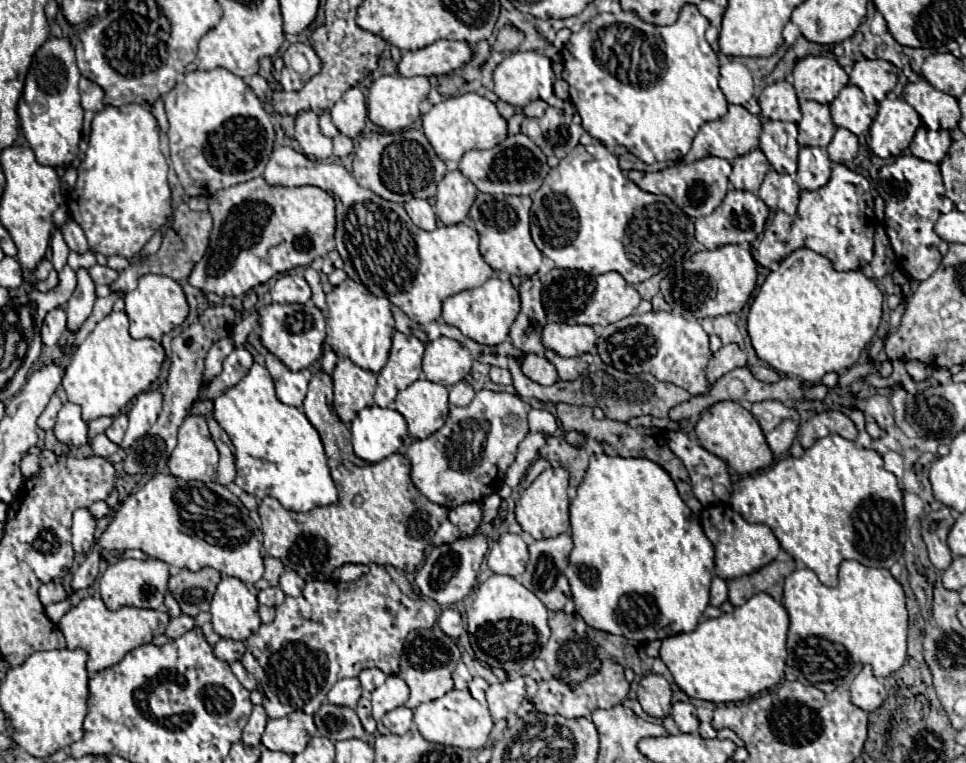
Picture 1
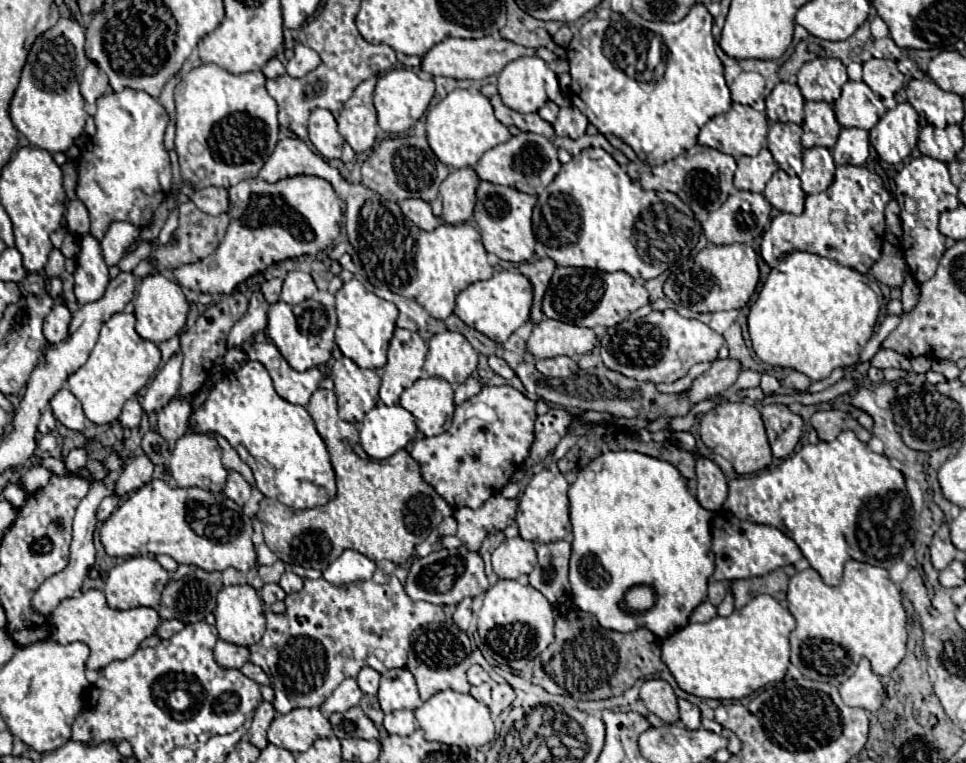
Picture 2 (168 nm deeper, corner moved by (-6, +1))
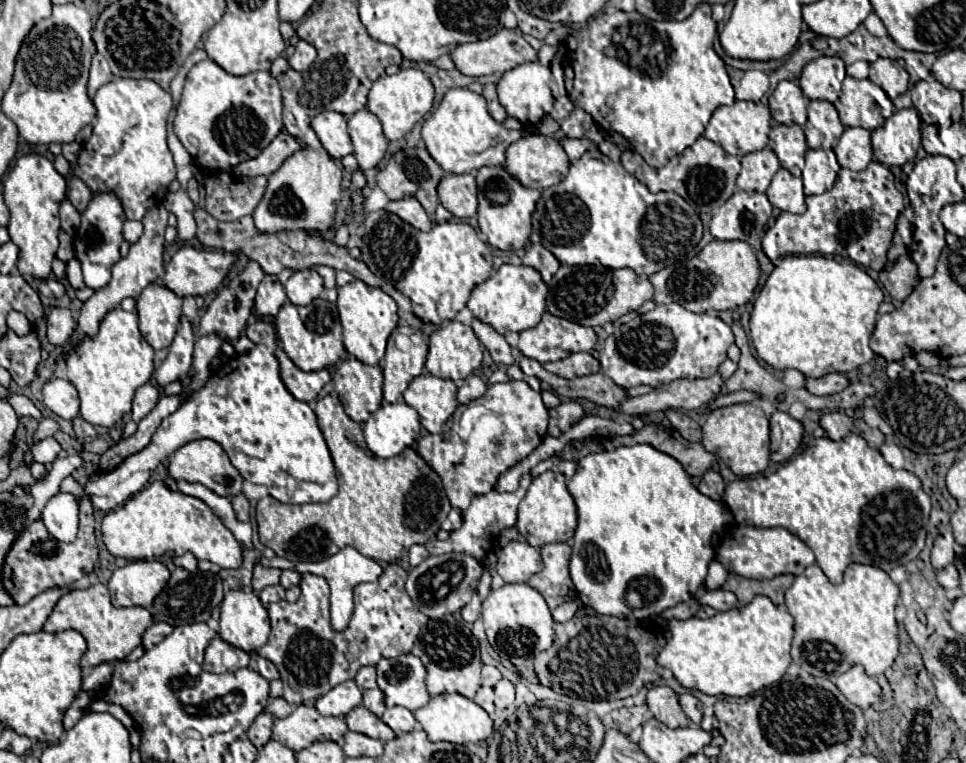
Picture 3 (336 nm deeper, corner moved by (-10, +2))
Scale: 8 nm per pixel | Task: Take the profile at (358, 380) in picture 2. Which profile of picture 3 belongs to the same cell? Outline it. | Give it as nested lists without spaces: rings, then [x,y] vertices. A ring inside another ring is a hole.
[[[349,357],[335,369],[333,383],[345,413],[357,423],[367,421],[383,400],[383,371],[379,365],[371,367]]]

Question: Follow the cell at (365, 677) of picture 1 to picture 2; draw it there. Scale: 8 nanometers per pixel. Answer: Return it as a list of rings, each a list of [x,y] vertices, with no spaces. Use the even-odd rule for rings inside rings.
[[[363,668],[357,676],[357,682],[359,682],[359,688],[365,692],[365,694],[377,694],[379,690],[379,678],[381,674],[373,668]]]

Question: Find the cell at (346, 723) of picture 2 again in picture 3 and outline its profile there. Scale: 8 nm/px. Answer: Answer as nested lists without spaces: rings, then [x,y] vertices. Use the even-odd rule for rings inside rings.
[[[363,705],[355,707],[347,717],[345,717],[347,725],[351,731],[357,731],[357,733],[363,733],[363,735],[369,735],[373,739],[379,739],[379,741],[389,741],[395,737],[395,733],[379,719],[375,717],[369,709],[365,709]]]

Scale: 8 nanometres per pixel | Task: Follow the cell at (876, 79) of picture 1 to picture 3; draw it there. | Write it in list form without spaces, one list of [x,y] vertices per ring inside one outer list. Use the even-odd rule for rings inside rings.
[[[880,57],[875,63],[871,63],[869,79],[879,85],[891,99],[905,93],[909,85],[909,73],[896,60],[888,58]]]

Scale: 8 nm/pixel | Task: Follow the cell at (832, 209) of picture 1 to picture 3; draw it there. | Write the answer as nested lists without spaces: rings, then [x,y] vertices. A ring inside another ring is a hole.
[[[871,161],[863,171],[841,169],[833,189],[821,195],[809,195],[803,215],[781,213],[773,227],[763,237],[765,255],[775,261],[783,255],[841,255],[855,263],[881,271],[887,261],[887,251],[895,233],[897,217],[905,209],[905,197],[895,187],[889,167]]]

